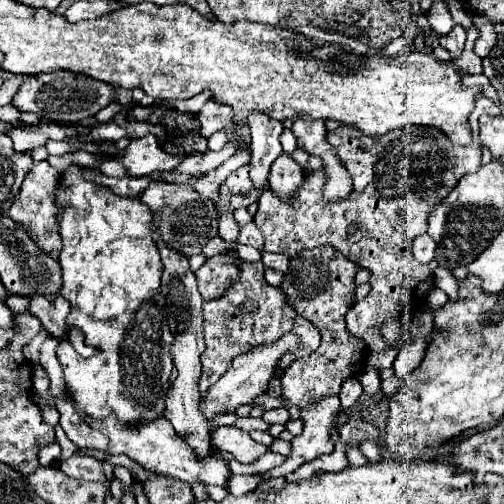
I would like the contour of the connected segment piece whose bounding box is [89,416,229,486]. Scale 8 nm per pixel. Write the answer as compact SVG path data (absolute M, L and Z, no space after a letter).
M165 416L157 418L157 422L137 422L137 426L121 426L117 418L105 418L105 422L89 422L95 430L101 430L109 438L107 456L113 454L127 454L129 458L137 460L143 468L153 470L157 474L167 474L171 478L179 478L183 482L205 482L205 484L227 484L229 468L223 460L215 456L207 456L205 460L197 460L189 444L177 436L173 426L169 426L169 420Z

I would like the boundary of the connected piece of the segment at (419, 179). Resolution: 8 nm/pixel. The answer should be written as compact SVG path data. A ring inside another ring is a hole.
M477 94L475 108L469 114L469 126L473 130L473 142L469 146L449 142L449 138L445 138L441 130L433 130L433 126L409 126L377 138L361 134L355 126L339 126L337 130L327 132L327 142L337 150L341 164L353 178L349 198L343 198L341 202L325 202L325 170L305 174L289 202L281 202L273 190L263 190L259 198L255 224L265 238L267 252L293 258L307 248L331 244L355 264L371 272L369 294L361 302L355 302L345 316L347 330L365 340L369 350L383 350L387 346L379 334L381 324L399 316L411 290L417 286L415 280L421 280L425 274L425 266L413 258L413 238L421 234L423 226L427 226L429 212L457 186L459 178L469 170L481 168L477 118L483 112L497 116L501 114L501 108L487 96ZM403 286L407 286L407 290L403 290Z

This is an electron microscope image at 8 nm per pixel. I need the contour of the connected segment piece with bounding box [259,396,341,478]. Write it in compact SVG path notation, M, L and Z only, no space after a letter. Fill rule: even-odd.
M327 396L311 408L301 408L301 418L305 422L303 432L291 440L291 454L285 462L273 470L261 472L259 476L275 478L297 470L301 464L315 460L321 454L333 452L333 442L329 438L333 418L339 412L339 396Z

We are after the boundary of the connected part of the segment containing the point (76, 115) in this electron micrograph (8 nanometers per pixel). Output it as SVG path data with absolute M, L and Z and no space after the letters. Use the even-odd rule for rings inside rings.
M53 72L53 74L37 74L25 80L13 98L13 106L21 112L33 112L41 120L77 122L95 116L101 108L115 102L115 94L117 94L115 86L109 86L107 82L97 82L95 78L85 78L85 74Z

